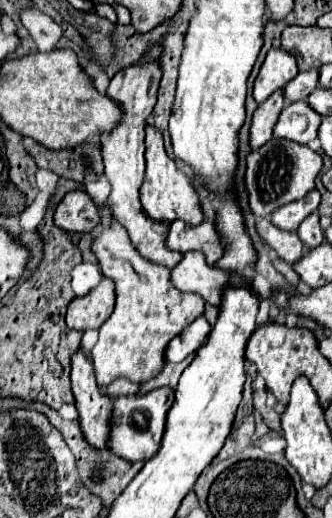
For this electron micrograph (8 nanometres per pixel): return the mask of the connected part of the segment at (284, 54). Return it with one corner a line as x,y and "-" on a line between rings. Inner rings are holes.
282,47
270,49
262,67
260,67
260,73
254,81
256,103
260,105
262,101
266,101
276,89
282,89
296,75
298,75
296,57

